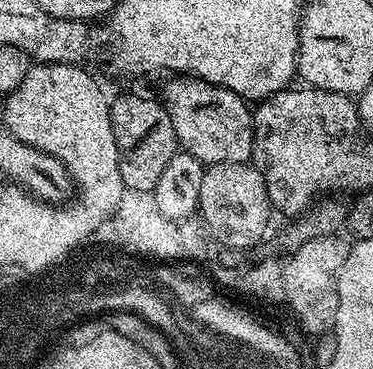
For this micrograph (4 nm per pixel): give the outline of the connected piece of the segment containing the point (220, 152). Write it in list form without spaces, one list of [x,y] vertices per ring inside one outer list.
[[[174,76],[169,80],[160,93],[160,102],[172,120],[172,128],[176,128],[179,147],[206,166],[250,162],[254,152],[254,116],[251,107],[246,107],[247,99],[202,78]]]

